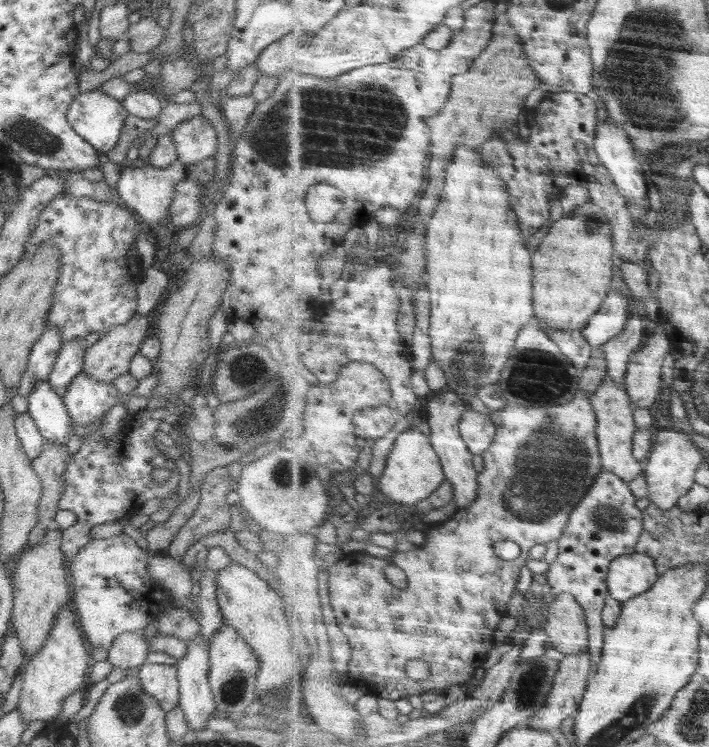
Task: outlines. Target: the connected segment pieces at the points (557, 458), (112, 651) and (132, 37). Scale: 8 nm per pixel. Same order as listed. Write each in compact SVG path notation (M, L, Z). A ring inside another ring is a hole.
M583 390L572 402L562 406L508 404L502 410L493 411L491 417L498 428L498 437L482 455L486 467L479 473L479 498L470 507L458 510L453 517L428 530L426 542L418 549L396 556L397 566L409 577L406 588L392 584L386 576L394 560L377 558L366 551L345 555L328 571L332 576L332 604L342 630L354 646L350 676L358 689L370 695L396 701L413 694L431 697L454 684L470 684L497 646L498 626L509 616L508 604L512 604L522 574L527 572L531 550L538 544L563 538L575 508L605 470L598 439L599 415L591 397ZM508 539L515 540L523 548L523 553L514 560L501 559L495 549L497 542ZM416 658L428 660L432 666L431 675L425 681L404 678L404 668Z
M123 632L120 636L116 636L115 640L111 642L108 651L107 659L114 668L121 668L125 672L131 673L126 677L134 677L134 674L138 672L138 669L147 662L147 656L149 653L149 644L145 641L145 638L135 632Z
M156 12L154 16L142 17L139 23L130 24L121 37L130 40L134 52L150 52L160 44L167 32L156 20Z

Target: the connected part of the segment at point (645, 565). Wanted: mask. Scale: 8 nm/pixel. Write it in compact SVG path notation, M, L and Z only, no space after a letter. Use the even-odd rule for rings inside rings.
M637 551L612 563L607 582L614 598L628 603L655 587L660 576L656 559L648 553Z

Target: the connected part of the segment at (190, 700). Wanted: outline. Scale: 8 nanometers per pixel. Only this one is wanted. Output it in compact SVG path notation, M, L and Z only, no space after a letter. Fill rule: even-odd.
M196 635L187 642L185 655L175 664L179 682L179 707L185 714L189 730L201 731L208 729L207 720L217 714L217 708L211 691L209 675L209 652L204 637Z

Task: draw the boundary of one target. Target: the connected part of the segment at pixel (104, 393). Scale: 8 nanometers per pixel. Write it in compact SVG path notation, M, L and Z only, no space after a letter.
M81 371L68 385L63 401L71 420L83 431L101 421L108 410L119 403L118 395L112 383L98 382Z

